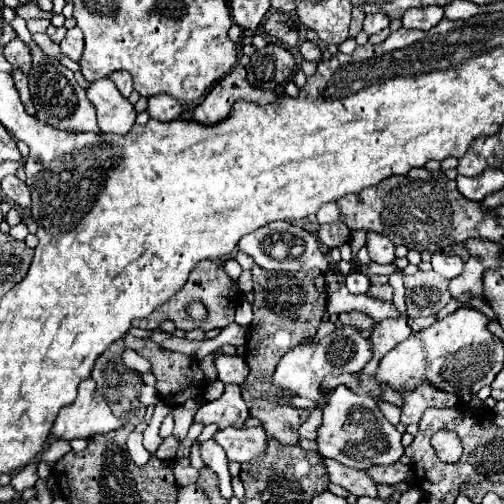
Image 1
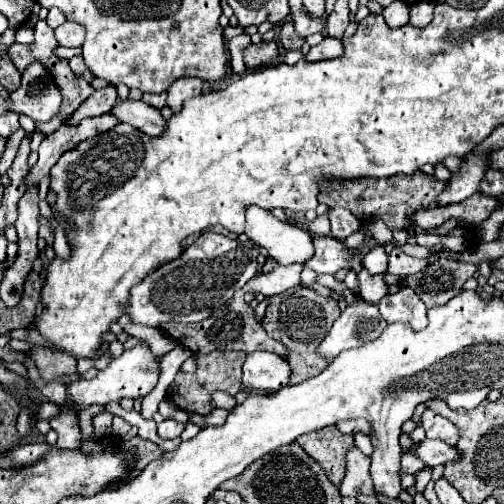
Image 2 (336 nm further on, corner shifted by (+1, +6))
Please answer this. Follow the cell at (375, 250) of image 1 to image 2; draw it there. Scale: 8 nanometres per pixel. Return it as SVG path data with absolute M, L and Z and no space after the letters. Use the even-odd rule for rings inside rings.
M394 246L394 250L390 252L390 258L388 258L388 274L400 276L400 278L410 276L410 274L416 274L418 270L422 270L426 264L428 264L428 260L406 256L406 254L402 254L402 250L398 246Z

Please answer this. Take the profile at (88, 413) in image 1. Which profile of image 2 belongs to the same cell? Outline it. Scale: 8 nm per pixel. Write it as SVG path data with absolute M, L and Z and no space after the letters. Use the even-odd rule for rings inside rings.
M134 346L126 350L122 356L114 358L106 370L100 370L96 378L92 380L78 380L66 386L66 406L70 410L84 410L94 404L108 404L108 402L120 402L122 398L140 398L146 396L158 380L158 360L152 356L150 348L146 346Z

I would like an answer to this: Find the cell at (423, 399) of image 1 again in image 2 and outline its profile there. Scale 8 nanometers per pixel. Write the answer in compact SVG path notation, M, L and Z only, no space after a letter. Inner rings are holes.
M426 408L426 412L422 414L420 424L426 430L426 438L438 438L438 440L444 440L450 446L456 446L460 434L458 434L458 428L450 420L446 420L440 414Z

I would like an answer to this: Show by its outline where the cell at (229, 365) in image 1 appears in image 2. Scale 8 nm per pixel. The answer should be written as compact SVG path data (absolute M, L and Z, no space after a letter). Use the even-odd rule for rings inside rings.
M256 352L248 354L242 366L242 382L254 390L278 390L288 384L290 366L278 354Z

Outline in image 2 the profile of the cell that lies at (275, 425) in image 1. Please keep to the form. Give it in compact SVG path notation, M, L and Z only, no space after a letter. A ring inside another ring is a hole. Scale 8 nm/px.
M326 426L318 432L300 436L296 442L306 450L306 454L320 462L328 478L340 486L340 480L344 478L344 456L352 446L352 436L342 434L336 426Z

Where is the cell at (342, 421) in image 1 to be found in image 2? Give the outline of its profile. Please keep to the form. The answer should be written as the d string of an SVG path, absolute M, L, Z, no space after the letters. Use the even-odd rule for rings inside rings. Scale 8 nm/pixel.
M424 440L416 446L412 446L410 450L406 450L410 454L416 454L426 466L434 468L438 464L444 464L444 462L450 462L450 460L456 460L460 454L456 452L456 448L440 442L440 440Z

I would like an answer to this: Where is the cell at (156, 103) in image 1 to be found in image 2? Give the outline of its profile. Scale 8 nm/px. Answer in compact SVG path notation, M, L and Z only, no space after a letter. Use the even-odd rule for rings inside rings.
M180 78L180 80L176 80L168 90L166 106L172 108L172 112L180 112L182 102L186 98L202 94L202 86L204 86L204 82L200 78Z

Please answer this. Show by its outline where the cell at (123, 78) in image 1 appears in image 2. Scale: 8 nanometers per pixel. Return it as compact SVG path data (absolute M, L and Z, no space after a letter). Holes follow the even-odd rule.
M108 84L100 90L96 90L88 100L84 100L84 104L80 104L80 108L76 110L76 114L72 114L72 118L68 120L70 124L78 124L84 118L90 116L102 116L106 112L110 112L110 108L116 104L118 94L116 94L116 86Z

